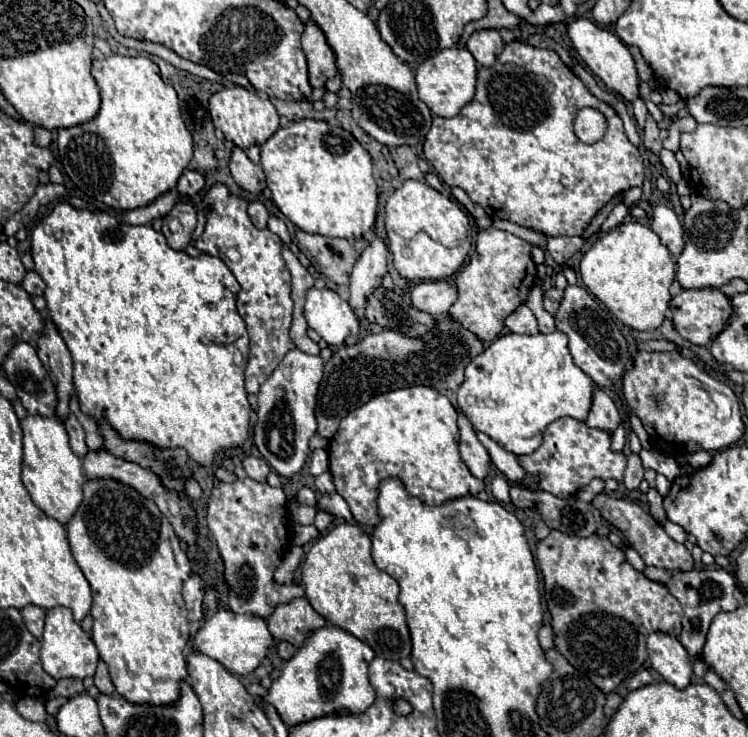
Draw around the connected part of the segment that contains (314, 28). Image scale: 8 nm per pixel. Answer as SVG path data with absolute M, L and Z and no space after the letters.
M314 21L306 23L304 35L302 35L302 49L308 59L312 87L324 85L328 79L338 75L336 55L324 37L324 31Z

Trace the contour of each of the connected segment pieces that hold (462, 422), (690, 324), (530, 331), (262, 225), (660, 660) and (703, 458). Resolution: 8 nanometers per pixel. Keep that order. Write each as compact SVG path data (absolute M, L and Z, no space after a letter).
M460 413L458 417L458 427L460 427L460 453L462 461L468 465L470 473L476 479L486 479L490 473L490 455L484 449L484 445L478 441L474 427L470 421Z
M684 289L680 295L672 297L670 301L670 311L672 311L672 325L674 329L688 339L694 345L708 345L710 337L720 333L724 325L728 323L728 317L732 313L730 309L730 299L720 293L718 289Z
M520 305L514 313L510 313L506 317L506 327L512 333L524 333L524 335L536 335L538 333L536 317L526 305Z
M254 201L254 203L250 203L250 207L248 207L248 213L250 213L250 219L252 219L252 223L254 223L258 229L266 229L270 213L266 211L266 207L264 207L260 201Z
M654 631L648 635L648 653L652 667L674 687L686 689L692 681L692 661L682 643L668 635Z
M696 451L696 453L692 453L692 455L688 455L688 463L692 465L692 467L706 467L708 463L710 463L710 459L712 459L712 455L708 453L708 451Z

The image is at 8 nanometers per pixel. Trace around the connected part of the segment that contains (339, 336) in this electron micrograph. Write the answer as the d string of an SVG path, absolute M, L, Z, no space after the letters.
M308 289L304 317L308 325L334 347L342 345L348 335L360 333L360 319L354 309L332 289Z

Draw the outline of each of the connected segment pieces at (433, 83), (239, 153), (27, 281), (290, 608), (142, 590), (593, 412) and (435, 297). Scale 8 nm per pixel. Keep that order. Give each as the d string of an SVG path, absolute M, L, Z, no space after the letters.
M450 47L428 61L422 61L416 69L416 85L420 99L430 107L434 115L440 117L454 117L460 113L460 109L472 101L474 87L476 87L476 61L468 49Z
M234 147L228 167L230 167L230 171L232 171L234 181L236 181L240 187L244 187L246 191L250 191L250 193L260 193L260 191L266 187L266 179L264 179L262 167L256 165L256 163L252 163L252 161L248 159L248 155L246 155L240 147Z
M30 271L26 277L24 277L24 281L22 281L22 287L30 293L30 295L44 295L44 289L46 289L46 283L40 279L40 275L38 273L34 273L34 271Z
M300 597L284 605L278 605L268 617L268 629L276 641L288 641L300 647L308 637L308 631L324 627L324 617L320 617L310 603Z
M112 479L86 481L84 501L66 527L72 555L92 587L92 639L110 669L116 693L136 705L176 703L180 681L188 677L182 651L190 641L190 621L186 617L182 587L192 574L193 563L172 528L152 501Z
M596 387L594 395L592 395L592 405L590 405L590 411L586 417L586 425L614 431L618 423L620 423L620 413L618 413L614 401L602 389Z
M452 279L426 281L412 289L412 305L434 317L448 313L450 305L458 299Z

